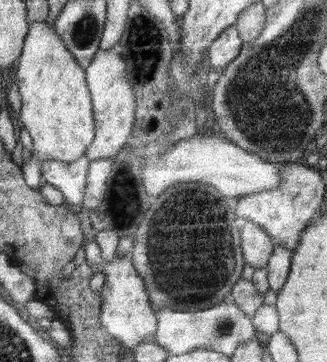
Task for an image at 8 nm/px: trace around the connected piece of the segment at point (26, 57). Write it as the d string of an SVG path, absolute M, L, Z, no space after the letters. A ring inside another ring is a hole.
M48 21L32 24L17 71L17 82L20 84L24 107L21 112L21 121L26 125L35 141L35 151L29 163L23 165L28 185L40 190L44 183L42 160L62 160L74 162L88 155L88 148L94 144L97 136L96 109L92 91L88 83L87 69L77 61L75 54L68 49L67 42L56 31L55 26Z

